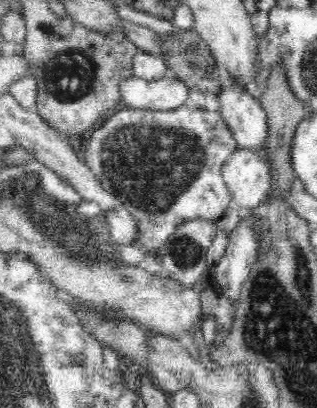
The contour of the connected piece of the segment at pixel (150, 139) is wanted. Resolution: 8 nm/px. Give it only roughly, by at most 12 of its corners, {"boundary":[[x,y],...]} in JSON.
{"boundary":[[125,106],[84,161],[157,250],[232,205],[221,112]]}

